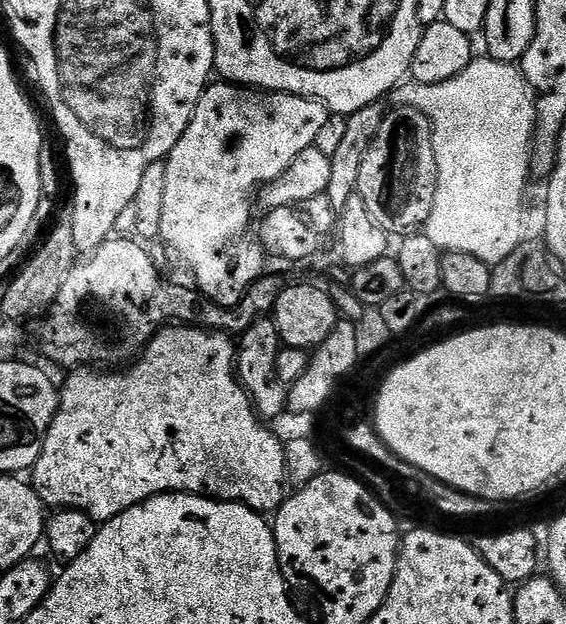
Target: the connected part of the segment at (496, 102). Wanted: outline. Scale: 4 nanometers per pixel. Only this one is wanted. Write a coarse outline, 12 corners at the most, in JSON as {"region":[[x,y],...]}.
{"region":[[472,58],[392,104],[431,122],[425,233],[494,265],[524,242],[537,96]]}

